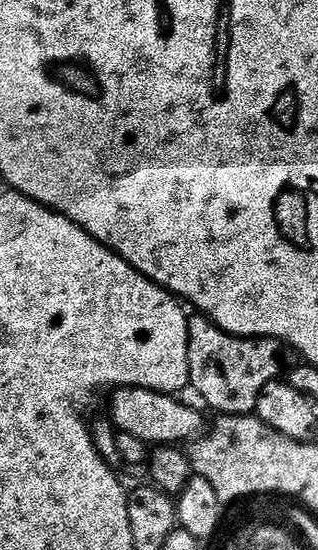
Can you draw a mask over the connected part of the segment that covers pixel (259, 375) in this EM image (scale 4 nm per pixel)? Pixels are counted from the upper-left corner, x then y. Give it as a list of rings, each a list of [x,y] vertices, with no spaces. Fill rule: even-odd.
[[[220,329],[213,331],[213,357],[219,353],[219,359],[193,359],[189,364],[190,388],[196,390],[215,413],[254,414],[264,387],[282,376],[282,346],[284,344],[280,338],[241,338]],[[214,369],[223,371],[219,375],[201,375]]]

